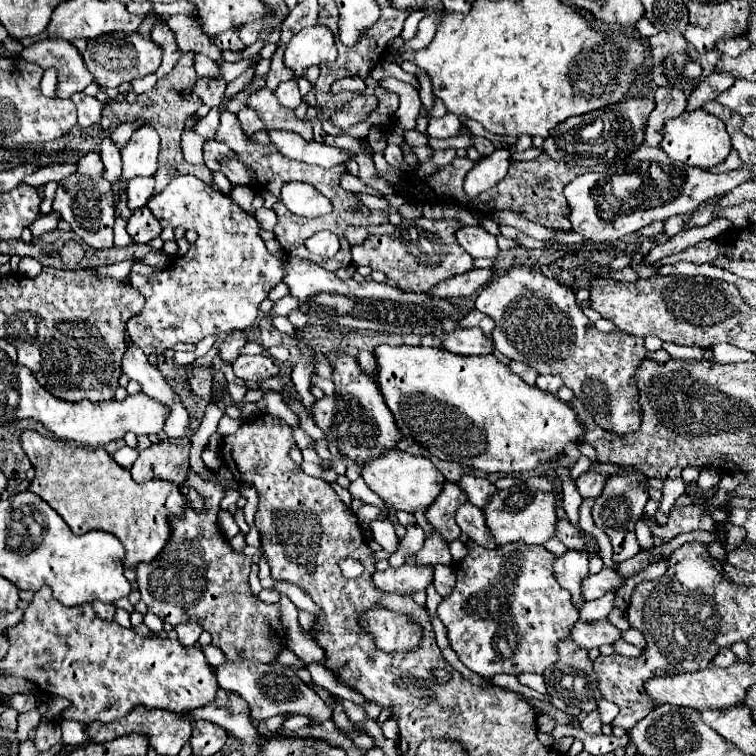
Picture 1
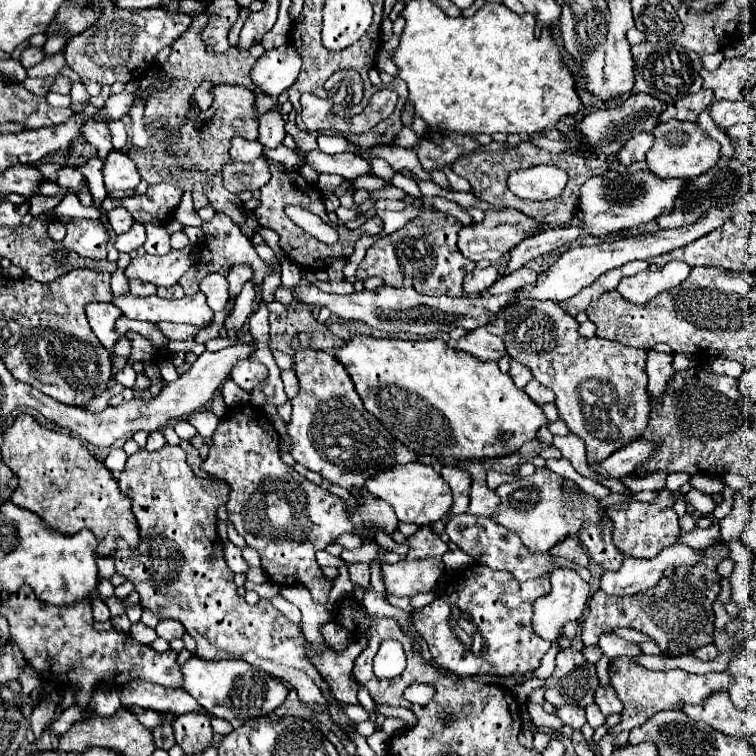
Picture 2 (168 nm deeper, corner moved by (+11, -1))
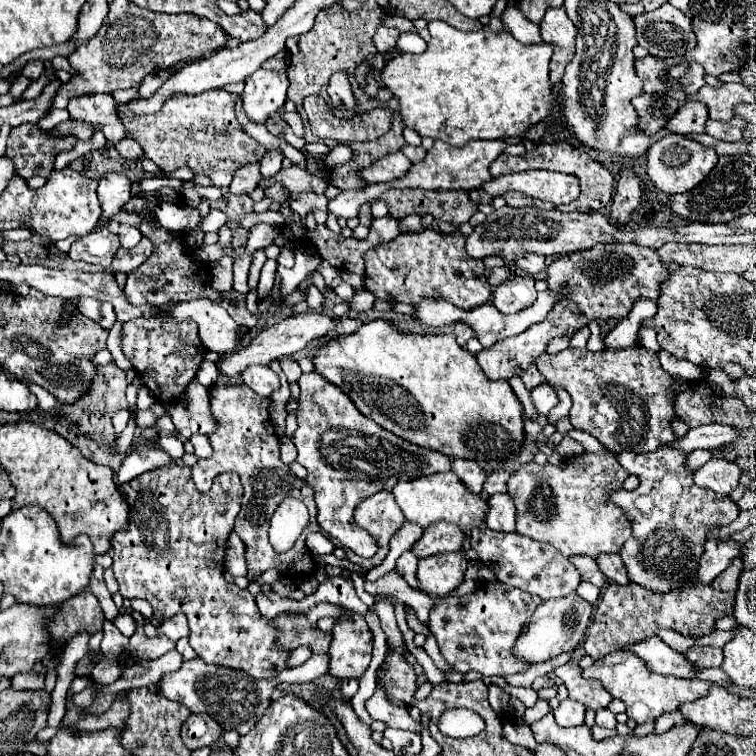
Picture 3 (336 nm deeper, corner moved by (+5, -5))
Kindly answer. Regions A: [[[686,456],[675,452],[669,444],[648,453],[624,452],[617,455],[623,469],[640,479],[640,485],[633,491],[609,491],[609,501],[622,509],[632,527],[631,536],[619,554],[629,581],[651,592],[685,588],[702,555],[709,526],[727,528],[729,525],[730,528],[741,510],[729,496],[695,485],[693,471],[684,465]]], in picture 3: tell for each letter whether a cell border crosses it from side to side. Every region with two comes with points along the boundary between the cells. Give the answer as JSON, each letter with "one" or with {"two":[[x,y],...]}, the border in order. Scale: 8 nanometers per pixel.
{"A":"one"}

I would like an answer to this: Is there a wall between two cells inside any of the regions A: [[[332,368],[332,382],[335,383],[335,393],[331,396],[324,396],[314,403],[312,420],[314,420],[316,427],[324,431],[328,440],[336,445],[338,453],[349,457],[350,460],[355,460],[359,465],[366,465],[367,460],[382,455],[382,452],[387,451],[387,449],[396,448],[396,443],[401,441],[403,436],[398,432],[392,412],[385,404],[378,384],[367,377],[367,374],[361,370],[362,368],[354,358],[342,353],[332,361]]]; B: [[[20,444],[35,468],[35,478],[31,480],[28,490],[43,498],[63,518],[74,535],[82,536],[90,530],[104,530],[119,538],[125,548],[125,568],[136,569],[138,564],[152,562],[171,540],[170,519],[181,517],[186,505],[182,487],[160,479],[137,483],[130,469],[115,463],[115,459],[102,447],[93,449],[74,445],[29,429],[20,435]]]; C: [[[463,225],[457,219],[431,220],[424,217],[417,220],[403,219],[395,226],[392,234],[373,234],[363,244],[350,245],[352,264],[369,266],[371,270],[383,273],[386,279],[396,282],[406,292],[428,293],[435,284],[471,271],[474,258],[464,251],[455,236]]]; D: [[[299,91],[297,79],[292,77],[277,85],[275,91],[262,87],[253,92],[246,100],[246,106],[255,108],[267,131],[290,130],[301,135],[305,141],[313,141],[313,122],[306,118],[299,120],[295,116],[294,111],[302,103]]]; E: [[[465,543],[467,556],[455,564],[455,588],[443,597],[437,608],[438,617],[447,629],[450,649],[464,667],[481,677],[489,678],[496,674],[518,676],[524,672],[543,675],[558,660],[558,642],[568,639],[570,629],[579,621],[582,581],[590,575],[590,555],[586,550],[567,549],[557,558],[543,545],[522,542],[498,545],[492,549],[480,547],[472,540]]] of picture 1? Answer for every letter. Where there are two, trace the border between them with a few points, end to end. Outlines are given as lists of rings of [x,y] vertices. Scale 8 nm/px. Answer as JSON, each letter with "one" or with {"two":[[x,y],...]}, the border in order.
{"A":"one","B":"one","C":"one","D":{"two":[[275,91],[275,97],[278,101],[293,111]]},"E":{"two":[[555,556],[551,568],[553,576],[570,594],[571,601],[578,607]]}}

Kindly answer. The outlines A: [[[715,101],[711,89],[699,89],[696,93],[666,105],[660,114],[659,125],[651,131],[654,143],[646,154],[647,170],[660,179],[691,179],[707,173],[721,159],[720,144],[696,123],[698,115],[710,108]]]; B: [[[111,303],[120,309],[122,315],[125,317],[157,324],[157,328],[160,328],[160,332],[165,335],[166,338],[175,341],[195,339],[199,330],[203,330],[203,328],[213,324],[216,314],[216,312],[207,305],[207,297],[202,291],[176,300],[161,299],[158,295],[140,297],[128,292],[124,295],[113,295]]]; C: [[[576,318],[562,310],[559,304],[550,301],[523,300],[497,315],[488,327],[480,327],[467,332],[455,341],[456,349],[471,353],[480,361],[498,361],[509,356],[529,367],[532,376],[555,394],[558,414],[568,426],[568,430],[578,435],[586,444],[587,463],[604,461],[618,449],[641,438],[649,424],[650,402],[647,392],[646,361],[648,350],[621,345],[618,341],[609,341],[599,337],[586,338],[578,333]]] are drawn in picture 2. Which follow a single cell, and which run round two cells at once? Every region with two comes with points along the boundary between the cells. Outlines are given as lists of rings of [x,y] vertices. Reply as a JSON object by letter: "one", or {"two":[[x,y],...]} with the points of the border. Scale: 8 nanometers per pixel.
{"A":{"two":[[695,122],[671,118],[666,122],[659,123]]},"B":{"two":[[157,324],[162,321],[185,323],[199,329]]},"C":{"two":[[487,329],[494,332],[503,341],[507,355]]}}

